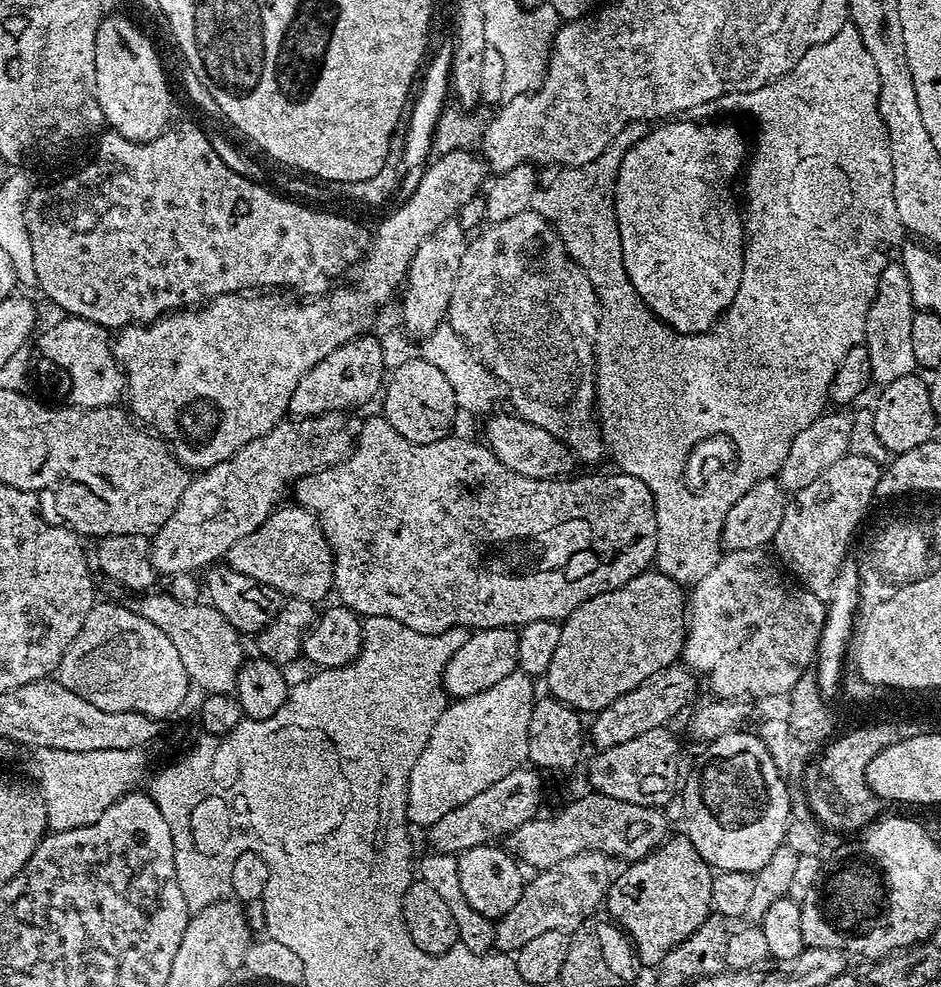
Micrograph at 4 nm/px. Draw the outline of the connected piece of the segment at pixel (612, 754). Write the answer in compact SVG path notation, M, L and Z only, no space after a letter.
M667 727L655 728L654 730L646 730L646 734L638 734L638 738L630 738L630 742L622 742L622 746L610 746L609 748L601 748L595 754L596 757L588 764L588 780L590 783L591 791L601 792L606 794L610 798L618 798L618 802L630 802L631 804L637 804L638 806L646 806L647 808L660 808L668 804L672 799L677 799L678 785L682 780L682 772L680 776L680 744L676 741L676 736Z

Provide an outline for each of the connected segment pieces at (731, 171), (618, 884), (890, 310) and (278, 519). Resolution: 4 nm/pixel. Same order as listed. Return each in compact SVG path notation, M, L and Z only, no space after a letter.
M676 118L671 122L660 122L655 125L653 132L648 132L637 144L627 145L623 158L620 159L620 169L616 172L616 191L614 203L616 205L616 221L620 235L620 249L624 259L624 269L628 281L634 290L644 299L648 311L676 332L710 332L716 321L734 302L734 294L738 294L738 286L742 282L742 266L744 265L744 245L746 243L746 224L742 219L742 212L736 209L732 196L728 193L728 180L741 175L746 164L746 157L750 152L750 144L744 141L740 128L736 124L695 124L692 118Z
M684 834L669 835L656 851L642 860L631 861L625 868L628 869L608 885L607 915L632 941L637 961L655 966L674 946L690 938L712 912L710 886L714 872Z
M890 262L878 278L876 293L866 314L863 345L870 354L873 385L883 386L917 371L912 344L913 321L917 311L916 303L912 300L910 278L906 278L903 263Z
M299 506L284 507L277 507L275 512L269 514L254 534L246 534L246 538L230 546L227 567L278 590L285 597L320 602L327 592L333 591L332 547L326 542L324 532L312 513Z

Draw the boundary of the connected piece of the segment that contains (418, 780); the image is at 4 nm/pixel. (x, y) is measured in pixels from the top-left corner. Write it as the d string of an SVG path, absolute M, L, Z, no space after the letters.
M517 670L490 686L490 690L482 690L482 694L465 700L453 699L449 703L430 734L430 742L426 742L426 750L422 750L418 762L414 762L414 770L410 770L408 818L415 827L417 824L420 830L427 830L438 818L450 814L450 810L458 810L462 802L470 802L470 798L482 794L482 790L494 786L494 782L506 778L510 770L521 767L528 760L528 731L534 703L532 684L533 677Z

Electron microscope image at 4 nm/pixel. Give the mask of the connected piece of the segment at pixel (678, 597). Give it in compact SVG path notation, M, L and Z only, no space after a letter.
M645 570L640 575L635 576L630 582L618 586L609 592L598 594L586 602L582 602L571 612L567 620L560 624L560 637L558 638L558 650L554 650L554 659L546 673L548 688L553 697L561 700L563 704L568 704L581 714L595 714L602 711L610 702L614 702L622 694L634 690L639 684L645 684L651 676L663 672L665 668L673 667L681 659L684 651L684 634L686 631L686 592L681 585L676 584L669 576L663 576L659 570Z

